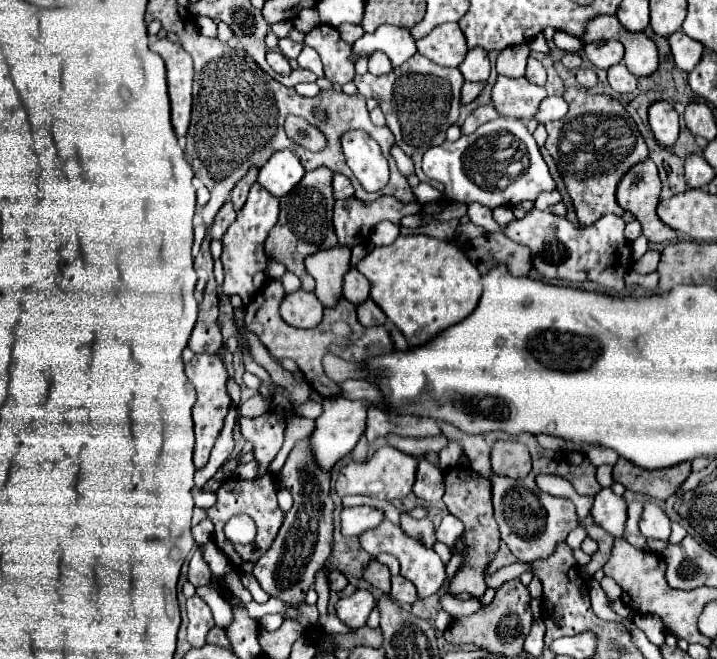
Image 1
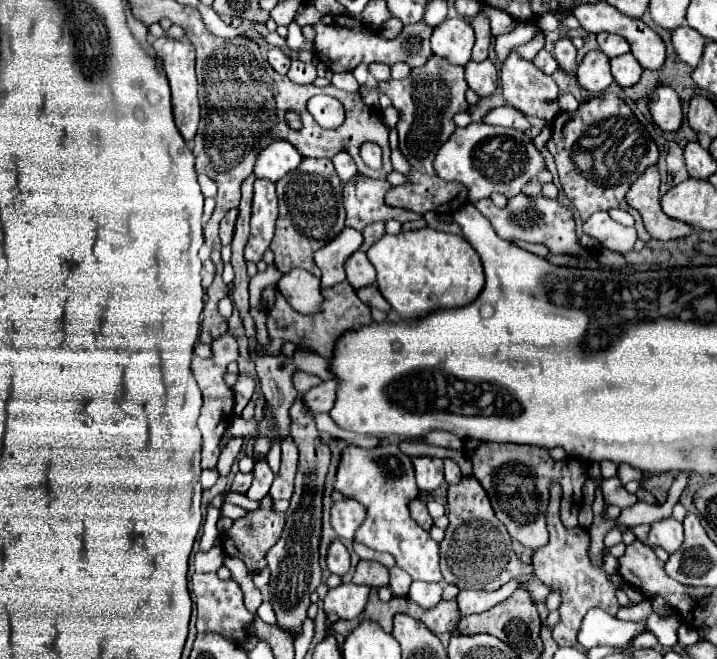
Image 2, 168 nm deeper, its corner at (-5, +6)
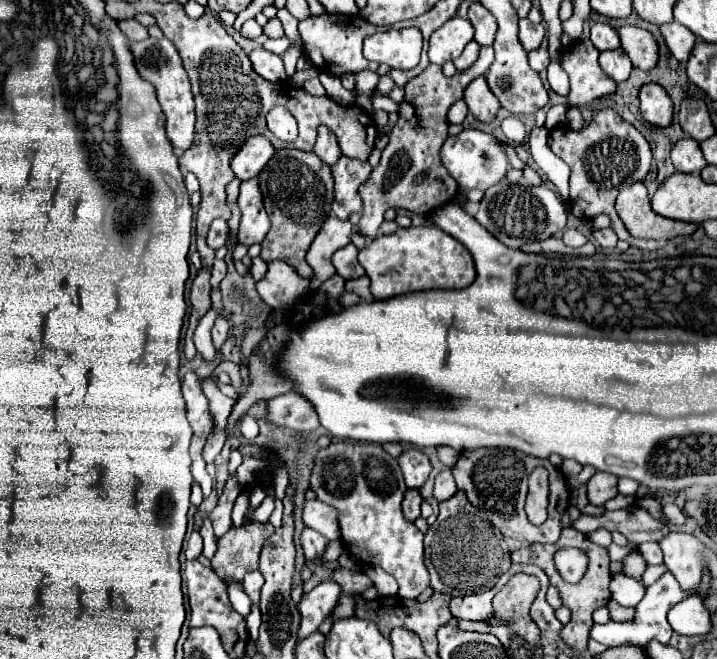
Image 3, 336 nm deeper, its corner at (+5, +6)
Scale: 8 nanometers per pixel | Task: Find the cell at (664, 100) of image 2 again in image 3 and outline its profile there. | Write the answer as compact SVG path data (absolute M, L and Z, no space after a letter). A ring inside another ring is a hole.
M646 83L640 89L640 111L656 127L668 127L672 121L672 99L658 83Z

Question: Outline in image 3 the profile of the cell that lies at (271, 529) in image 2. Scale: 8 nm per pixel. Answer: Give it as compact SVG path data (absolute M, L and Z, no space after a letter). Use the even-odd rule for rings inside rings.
M250 523L242 527L230 527L230 531L218 539L218 551L212 559L212 569L226 583L230 579L242 583L248 571L258 569L260 549L274 531L276 529L272 523Z

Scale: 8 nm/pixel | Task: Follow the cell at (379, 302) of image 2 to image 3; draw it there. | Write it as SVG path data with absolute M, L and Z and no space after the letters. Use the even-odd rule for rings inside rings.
M366 275L360 277L360 279L350 279L350 281L346 281L346 291L360 295L366 303L372 303L372 301L374 301L374 297L372 297L372 293L370 293L370 279L368 279Z

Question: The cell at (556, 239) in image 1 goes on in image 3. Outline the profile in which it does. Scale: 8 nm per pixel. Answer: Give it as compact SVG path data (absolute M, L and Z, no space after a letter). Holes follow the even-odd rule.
M502 179L498 185L490 187L480 201L480 211L476 213L476 221L486 227L500 243L518 249L522 243L544 241L566 227L566 209L558 195L544 185L532 187L528 183L510 183Z

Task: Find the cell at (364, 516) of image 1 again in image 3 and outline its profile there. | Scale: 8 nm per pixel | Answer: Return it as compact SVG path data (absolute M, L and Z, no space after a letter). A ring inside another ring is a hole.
M308 501L304 507L304 523L312 529L316 529L318 533L322 533L324 537L332 539L340 539L340 525L338 525L338 515L334 507L328 507L328 503L320 503L316 501Z

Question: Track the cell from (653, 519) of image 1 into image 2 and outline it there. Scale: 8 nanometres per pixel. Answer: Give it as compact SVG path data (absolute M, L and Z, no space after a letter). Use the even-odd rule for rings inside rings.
M664 519L652 525L646 539L642 539L648 547L662 547L668 553L676 553L684 543L684 529L682 523L676 519Z

